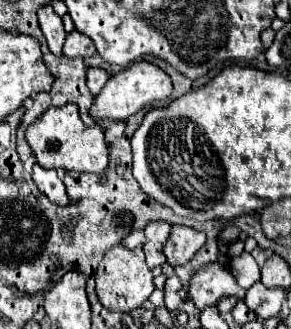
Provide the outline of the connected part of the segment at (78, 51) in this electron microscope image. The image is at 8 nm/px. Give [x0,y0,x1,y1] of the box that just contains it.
[64,31,96,57]

